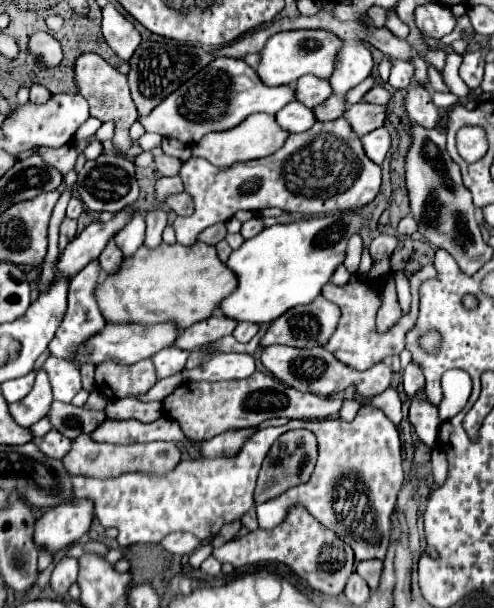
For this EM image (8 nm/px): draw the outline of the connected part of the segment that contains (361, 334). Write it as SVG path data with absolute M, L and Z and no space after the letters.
M424 266L420 272L416 272L410 278L410 292L412 292L412 302L410 302L410 312L402 314L400 320L386 332L378 332L376 328L376 314L378 308L382 306L382 290L370 282L370 280L356 280L356 282L348 282L344 286L334 286L332 282L328 282L322 290L322 296L328 298L330 302L338 304L342 310L340 322L332 334L332 338L328 340L326 348L344 364L356 368L356 370L368 370L378 362L384 362L390 356L396 356L404 350L404 336L406 332L414 326L416 316L418 316L418 288L424 280L436 276L436 268L434 266Z

